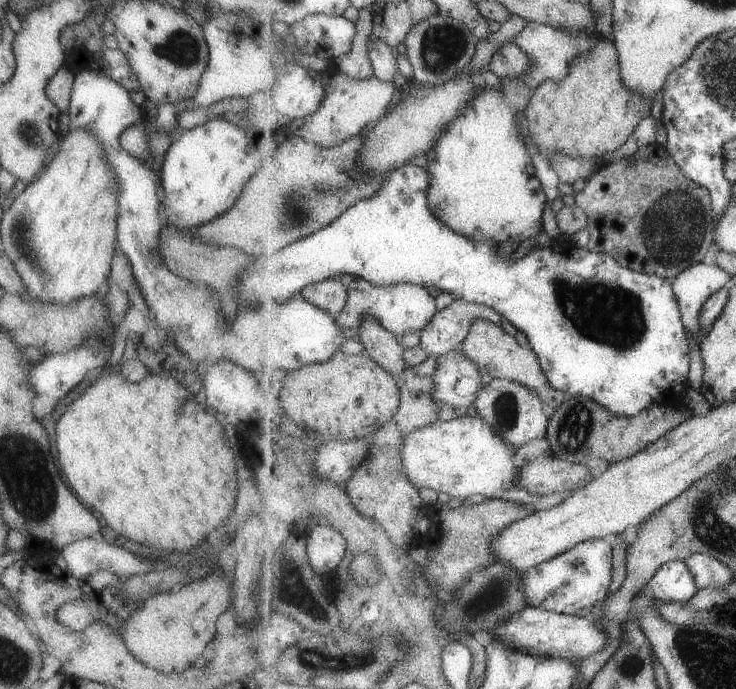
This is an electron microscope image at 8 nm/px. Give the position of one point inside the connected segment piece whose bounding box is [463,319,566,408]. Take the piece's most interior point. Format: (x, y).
(500, 355)

